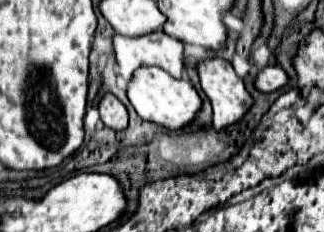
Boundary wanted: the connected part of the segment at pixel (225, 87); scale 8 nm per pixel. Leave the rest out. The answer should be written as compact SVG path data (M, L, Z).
M204 59L196 65L202 91L212 103L214 129L228 127L242 119L244 111L252 105L252 97L244 87L244 81L234 73L226 59Z

